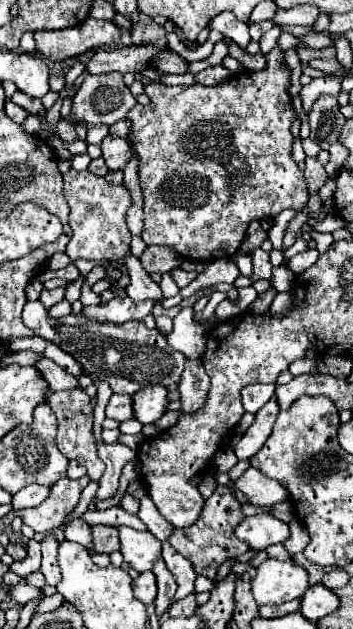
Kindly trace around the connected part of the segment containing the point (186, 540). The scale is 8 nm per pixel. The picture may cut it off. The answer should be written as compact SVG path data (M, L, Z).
M217 485L213 495L205 501L205 509L199 515L199 519L191 527L173 531L173 535L169 537L169 543L177 553L181 553L183 557L187 557L193 563L193 569L197 571L197 575L203 575L213 581L217 577L219 567L227 559L239 557L249 551L249 545L235 537L235 527L243 521L243 517L245 517L245 513L241 509L241 503L233 497L231 489L225 485Z

